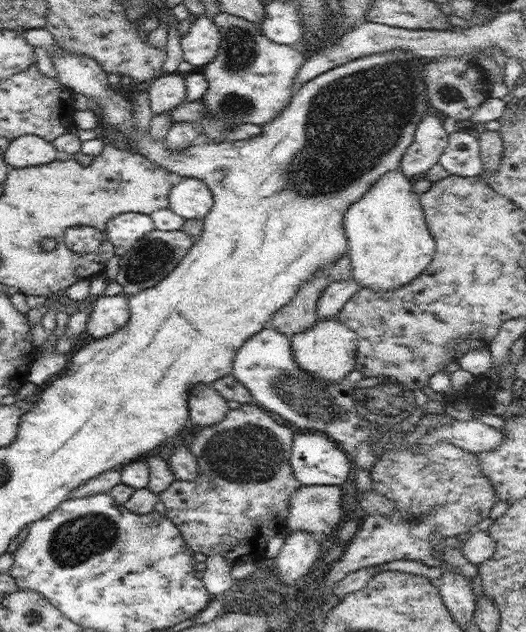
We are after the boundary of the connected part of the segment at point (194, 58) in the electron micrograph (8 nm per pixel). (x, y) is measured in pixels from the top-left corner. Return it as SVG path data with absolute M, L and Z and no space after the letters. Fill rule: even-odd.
M197 16L188 33L181 36L183 60L188 61L194 70L201 70L217 56L221 43L220 31L214 19Z

